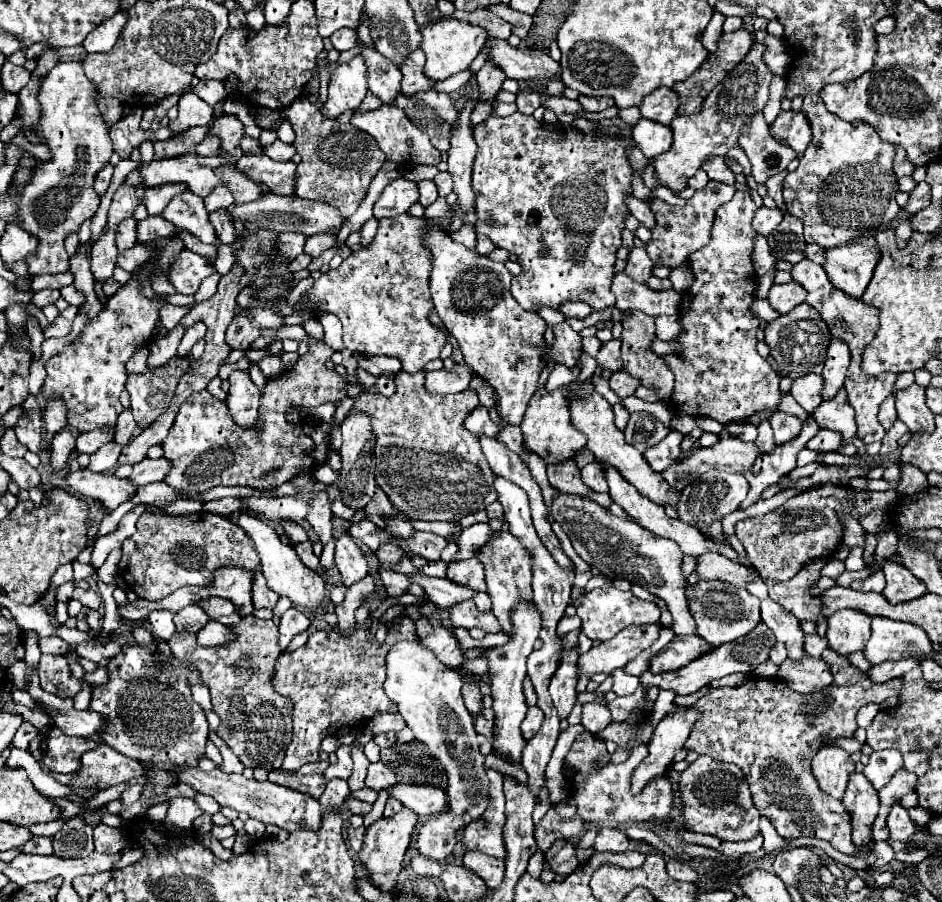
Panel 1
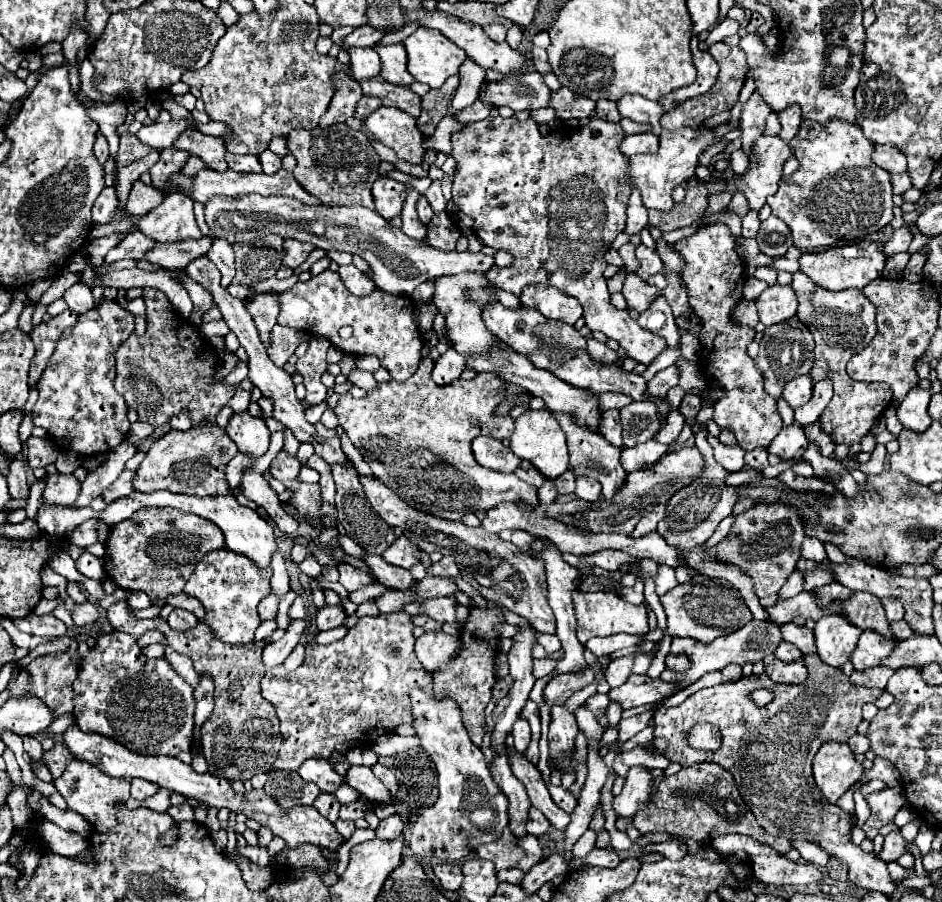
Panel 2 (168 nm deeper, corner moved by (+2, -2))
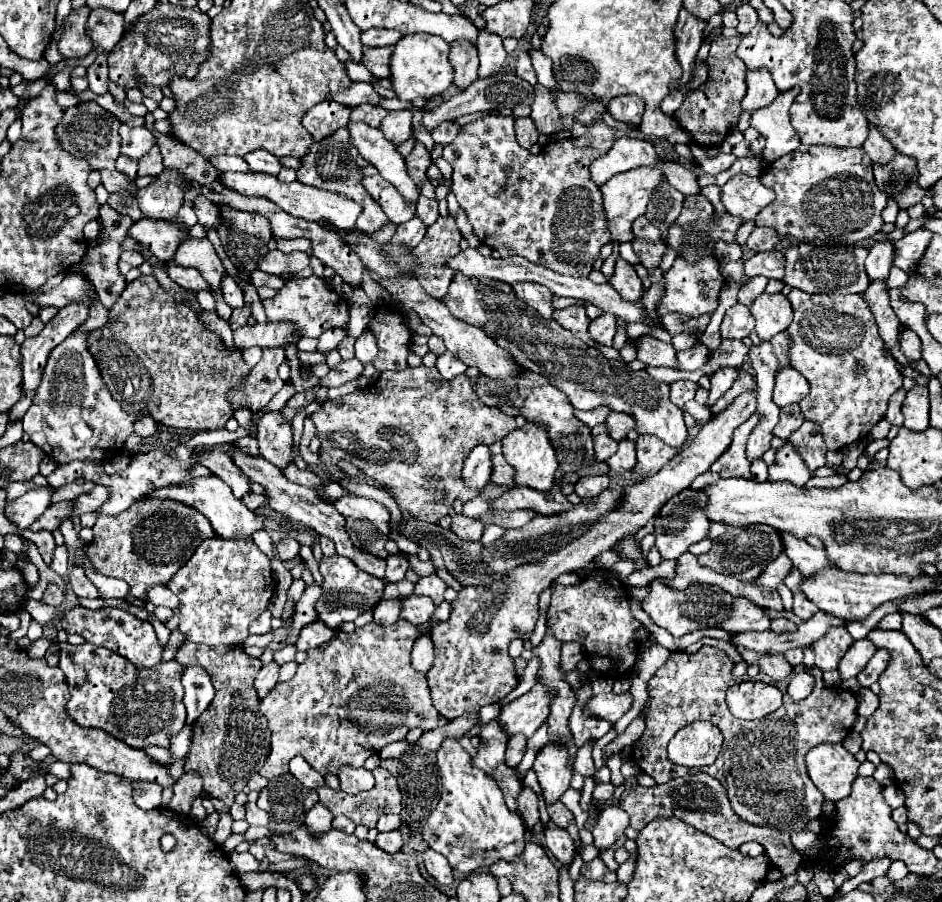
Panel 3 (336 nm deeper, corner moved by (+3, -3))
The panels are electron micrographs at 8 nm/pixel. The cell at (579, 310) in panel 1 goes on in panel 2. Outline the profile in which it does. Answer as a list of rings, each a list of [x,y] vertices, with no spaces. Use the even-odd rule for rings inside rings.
[[[527,285],[519,295],[519,301],[525,307],[541,311],[549,319],[565,321],[569,325],[573,325],[583,315],[583,307],[577,299],[547,285]]]

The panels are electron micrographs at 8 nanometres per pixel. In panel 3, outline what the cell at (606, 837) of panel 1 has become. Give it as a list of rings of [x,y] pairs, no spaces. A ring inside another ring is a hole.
[[[594,858],[582,866],[582,874],[592,880],[602,880],[602,882],[616,882],[616,872],[608,870],[602,858]]]

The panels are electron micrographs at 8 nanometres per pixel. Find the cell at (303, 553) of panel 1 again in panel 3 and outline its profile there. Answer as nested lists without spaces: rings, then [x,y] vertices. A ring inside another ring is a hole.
[[[284,538],[276,544],[276,552],[280,560],[296,560],[300,554],[300,544],[294,538]]]

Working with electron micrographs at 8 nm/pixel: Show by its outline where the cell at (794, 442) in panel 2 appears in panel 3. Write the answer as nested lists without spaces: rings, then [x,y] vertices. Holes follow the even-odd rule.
[[[788,440],[782,448],[776,450],[776,460],[768,468],[768,472],[770,472],[770,478],[768,478],[770,482],[788,480],[796,486],[804,486],[810,480],[808,466],[804,466],[804,460],[800,458],[800,454],[796,454],[796,450],[792,450],[792,442]]]

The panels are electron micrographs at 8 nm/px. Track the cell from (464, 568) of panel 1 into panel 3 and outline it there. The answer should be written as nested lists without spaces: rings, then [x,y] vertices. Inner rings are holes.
[[[392,598],[392,600],[380,600],[374,612],[374,622],[382,626],[390,626],[400,618],[400,600],[404,598]]]

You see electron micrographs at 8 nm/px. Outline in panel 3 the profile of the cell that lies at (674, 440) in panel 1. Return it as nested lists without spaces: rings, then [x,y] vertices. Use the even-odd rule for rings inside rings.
[[[622,440],[618,446],[618,452],[614,456],[610,456],[606,462],[614,472],[632,470],[632,466],[636,466],[636,442]]]

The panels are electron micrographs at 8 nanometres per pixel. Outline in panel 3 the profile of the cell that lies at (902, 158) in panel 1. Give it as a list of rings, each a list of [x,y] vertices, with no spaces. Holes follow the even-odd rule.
[[[870,126],[870,134],[862,146],[864,146],[864,150],[872,162],[888,164],[896,156],[896,148],[876,130],[876,126]]]

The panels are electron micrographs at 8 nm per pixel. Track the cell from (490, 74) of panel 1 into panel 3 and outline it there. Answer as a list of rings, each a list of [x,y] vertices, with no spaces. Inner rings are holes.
[[[442,122],[436,130],[432,130],[432,138],[434,138],[434,142],[446,146],[446,144],[450,144],[454,140],[458,130],[460,130],[460,126],[456,122]]]

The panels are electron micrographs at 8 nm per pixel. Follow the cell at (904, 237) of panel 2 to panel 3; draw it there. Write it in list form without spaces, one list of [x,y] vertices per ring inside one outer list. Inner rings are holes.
[[[876,242],[870,248],[870,254],[866,258],[866,272],[870,276],[870,280],[876,278],[888,278],[888,272],[892,268],[892,250],[894,242]]]

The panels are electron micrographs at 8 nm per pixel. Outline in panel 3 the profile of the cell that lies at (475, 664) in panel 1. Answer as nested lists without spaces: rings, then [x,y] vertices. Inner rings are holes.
[[[568,642],[562,646],[562,660],[560,660],[560,668],[562,672],[570,672],[576,668],[578,662],[586,660],[586,654],[584,654],[584,648],[578,646],[576,642]]]

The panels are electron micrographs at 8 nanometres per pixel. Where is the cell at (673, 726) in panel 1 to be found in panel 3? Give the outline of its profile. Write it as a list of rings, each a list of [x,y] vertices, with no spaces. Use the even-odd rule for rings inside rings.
[[[618,804],[606,806],[598,818],[598,824],[592,830],[594,846],[598,850],[612,846],[618,838],[624,836],[626,828],[628,828],[628,814],[624,814]]]

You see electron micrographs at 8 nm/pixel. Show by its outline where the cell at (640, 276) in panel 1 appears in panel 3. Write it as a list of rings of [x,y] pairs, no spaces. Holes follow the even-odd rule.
[[[634,238],[632,240],[632,248],[634,248],[640,264],[646,266],[648,270],[658,268],[660,266],[660,260],[662,260],[662,254],[666,252],[666,244],[664,242],[650,244],[650,242],[644,242],[640,238]]]

